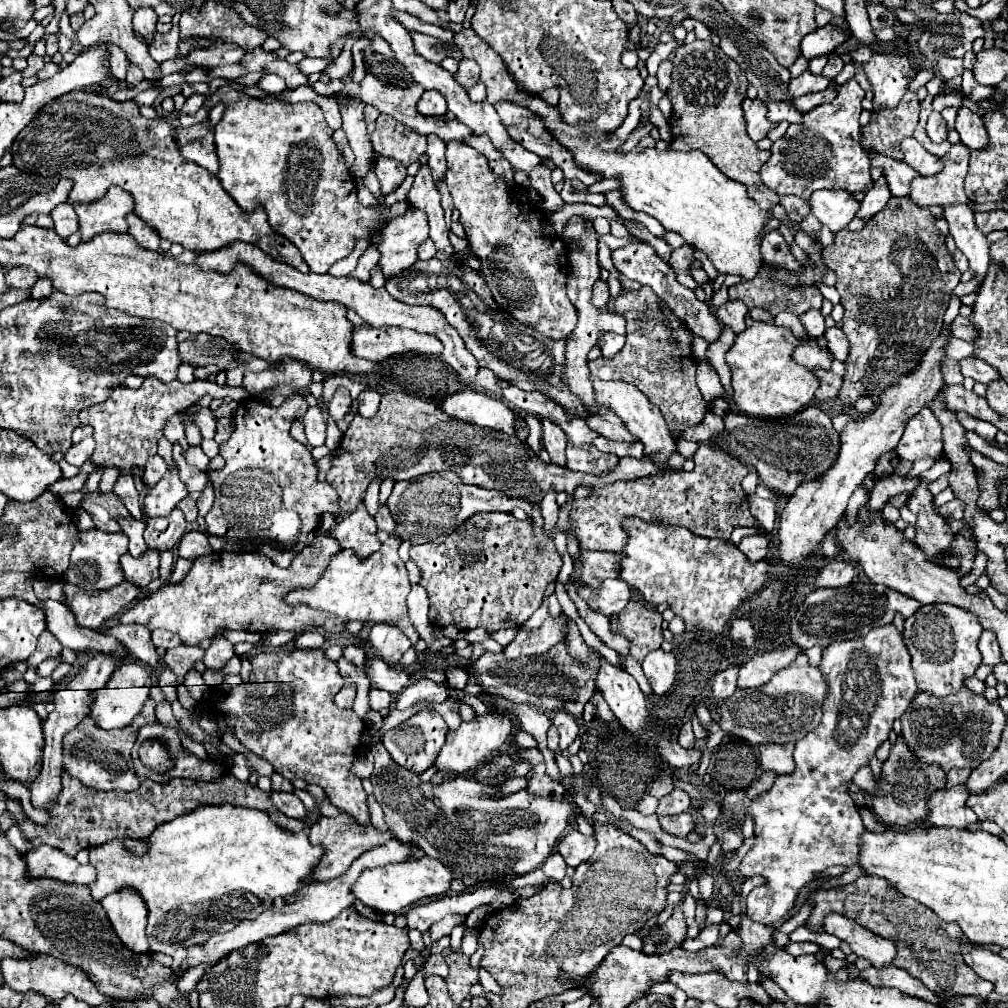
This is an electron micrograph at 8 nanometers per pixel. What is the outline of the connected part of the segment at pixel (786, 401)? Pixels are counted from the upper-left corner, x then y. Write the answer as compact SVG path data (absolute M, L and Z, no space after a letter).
M756 321L742 331L726 353L726 363L732 369L732 401L752 417L784 417L796 415L810 405L818 389L818 379L810 369L792 359L798 339L786 329Z

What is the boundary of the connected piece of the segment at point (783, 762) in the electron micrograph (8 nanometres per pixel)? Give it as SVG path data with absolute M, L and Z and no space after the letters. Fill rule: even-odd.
M766 743L760 745L758 749L760 749L762 769L770 769L774 773L790 773L794 769L794 761L792 761L794 743L786 743L786 745Z

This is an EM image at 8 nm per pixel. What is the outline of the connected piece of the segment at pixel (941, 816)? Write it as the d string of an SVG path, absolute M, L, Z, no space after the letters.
M956 785L952 789L940 789L928 799L928 825L930 827L956 827L956 829L966 829L970 823L976 823L978 817L972 809L966 807L966 787Z

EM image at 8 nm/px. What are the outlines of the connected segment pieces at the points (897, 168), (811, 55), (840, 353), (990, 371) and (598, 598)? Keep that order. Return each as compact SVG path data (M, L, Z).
M864 149L868 153L870 159L870 167L872 169L882 169L882 177L886 179L890 191L894 197L902 197L908 195L908 183L918 175L910 165L906 165L904 161L896 161L890 159L874 149Z
M824 25L824 27L812 31L810 35L804 37L804 41L800 45L800 55L806 61L812 61L820 55L830 55L840 43L844 43L850 37L850 33L846 29L848 29L848 25L844 25L844 27Z
M832 327L832 339L828 339L828 341L830 341L828 349L834 353L834 357L838 357L840 361L844 361L846 355L848 355L848 341L842 335L842 329Z
M962 359L960 369L962 369L964 377L972 377L974 381L980 381L986 385L996 379L1002 379L1000 373L994 371L994 367L988 367L988 363L980 363L978 359Z
M606 579L600 589L592 589L588 585L582 585L578 589L578 595L588 603L592 611L598 611L606 617L620 613L626 603L630 601L630 587L622 579Z

